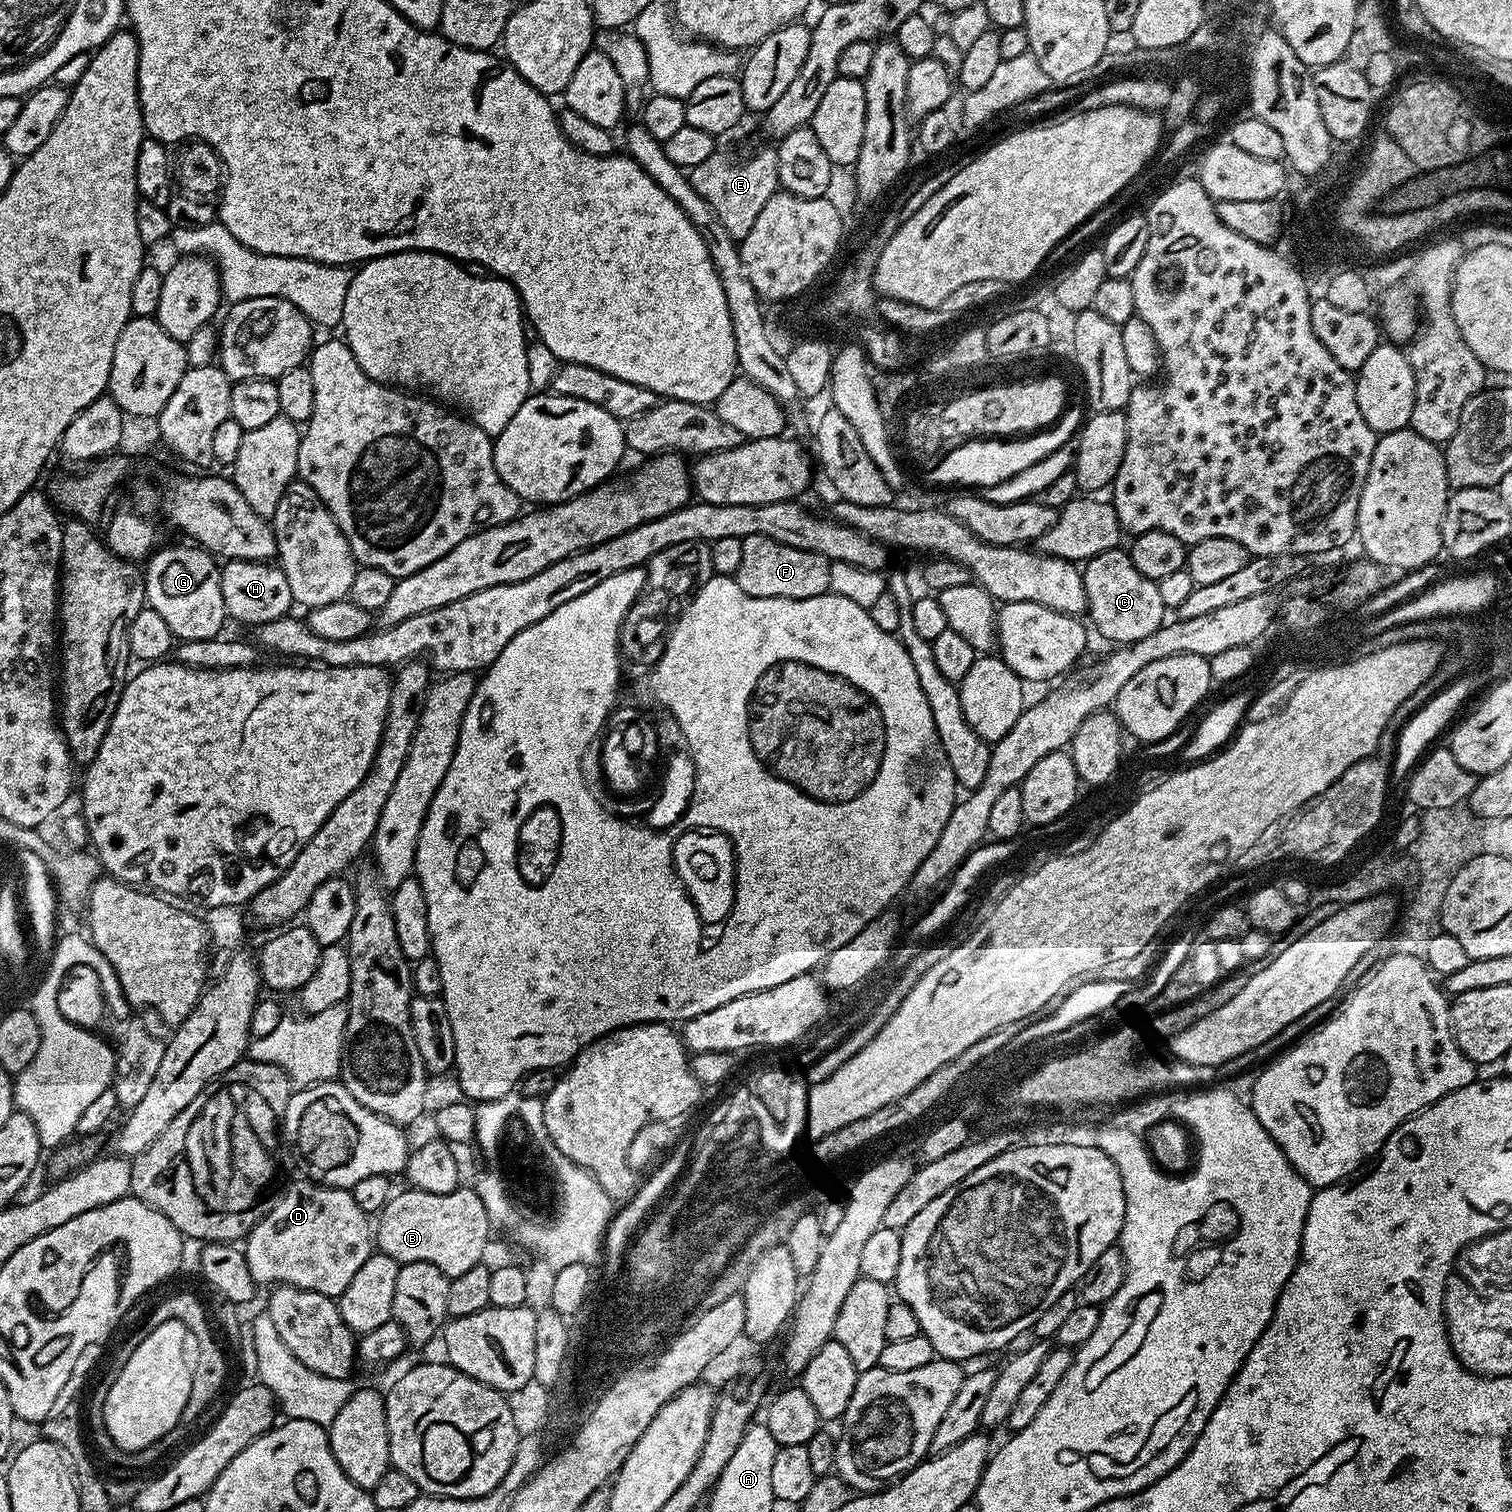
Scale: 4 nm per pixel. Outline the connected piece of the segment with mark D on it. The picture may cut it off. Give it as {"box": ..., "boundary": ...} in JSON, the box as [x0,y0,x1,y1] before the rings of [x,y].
{"box":[242,1178,374,1298],"boundary":[[[307,1178],[299,1179],[271,1201],[268,1213],[248,1231],[242,1244],[246,1266],[250,1266],[250,1274],[258,1286],[289,1284],[302,1290],[314,1290],[318,1294],[338,1298],[344,1293],[346,1286],[350,1286],[350,1278],[358,1274],[362,1262],[372,1256],[374,1228],[370,1223],[369,1213],[362,1211],[358,1202],[354,1202],[349,1189],[327,1188],[325,1184],[315,1183]]]}

